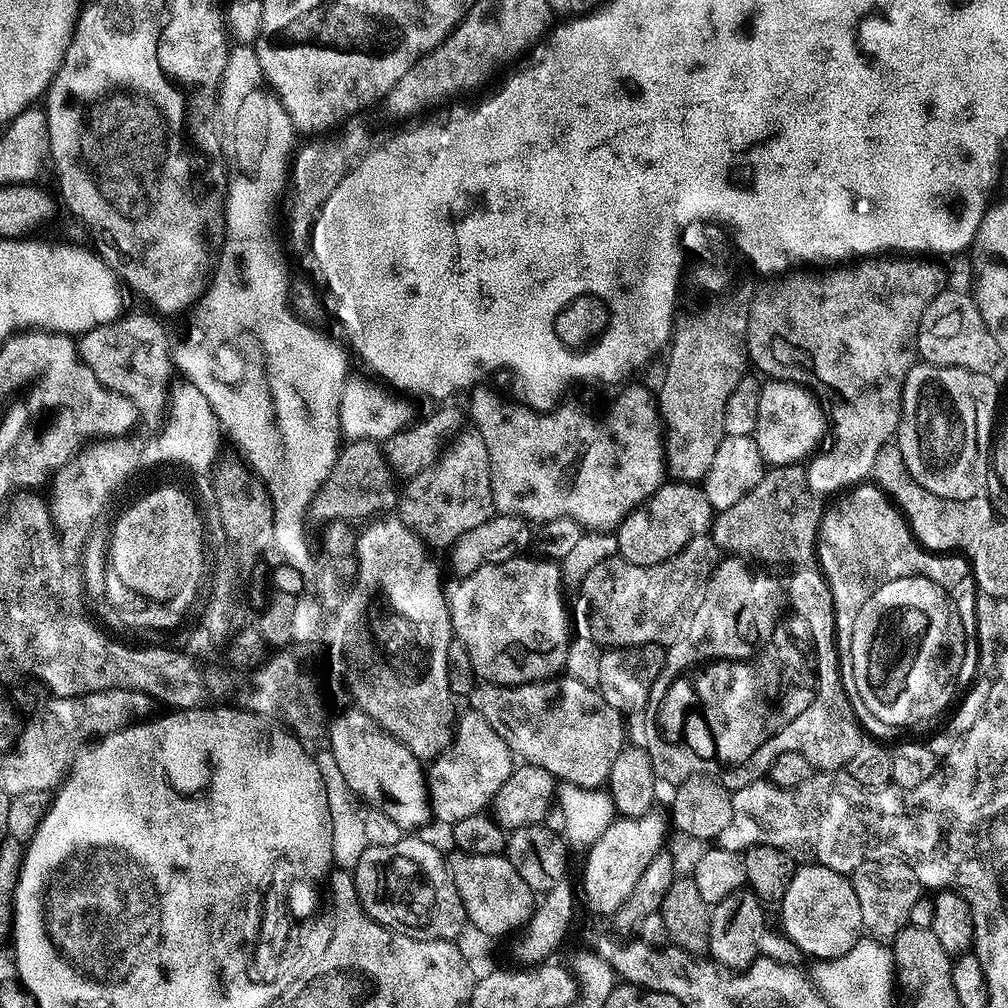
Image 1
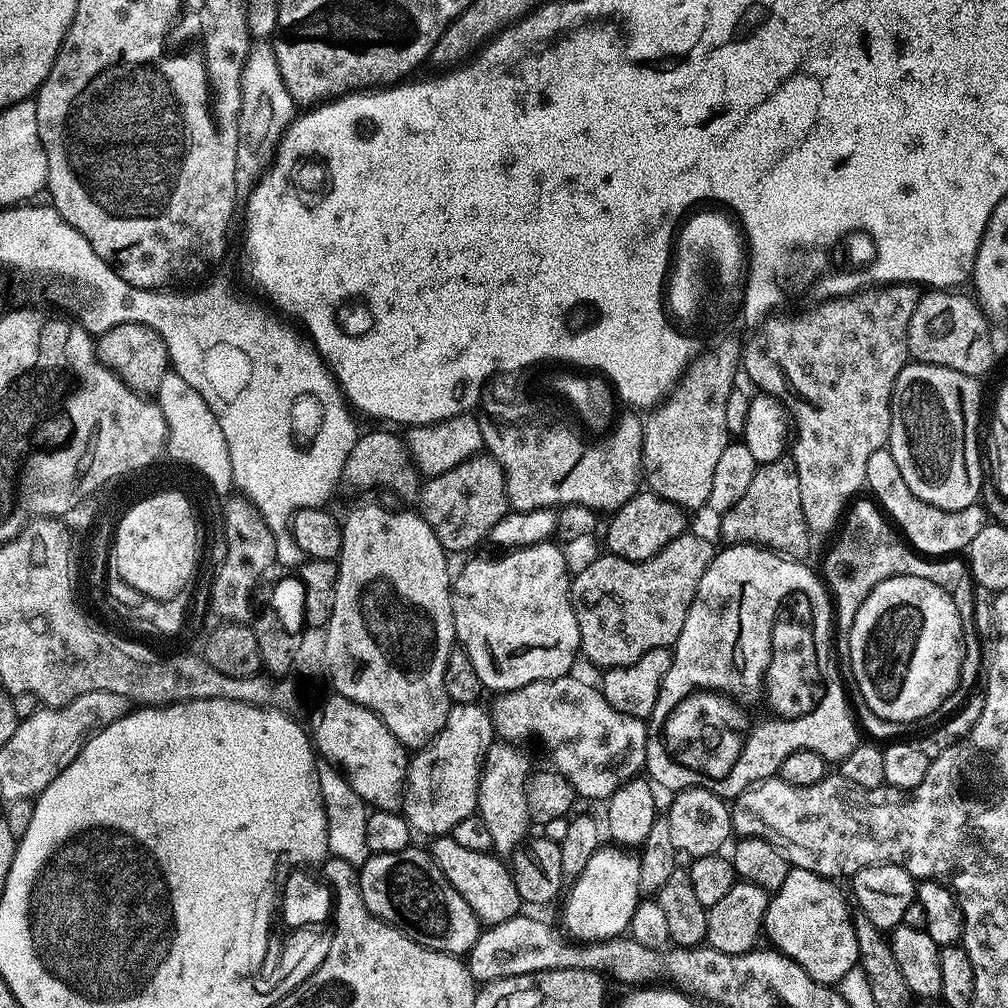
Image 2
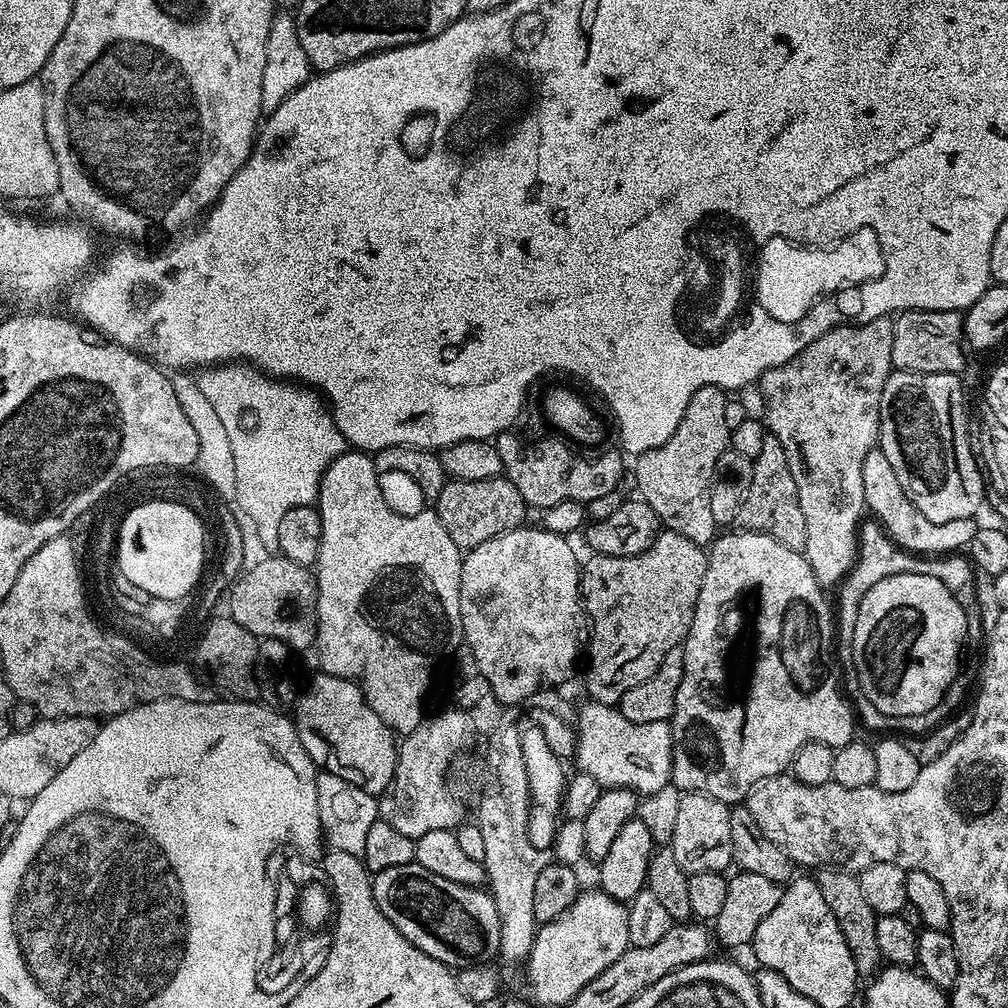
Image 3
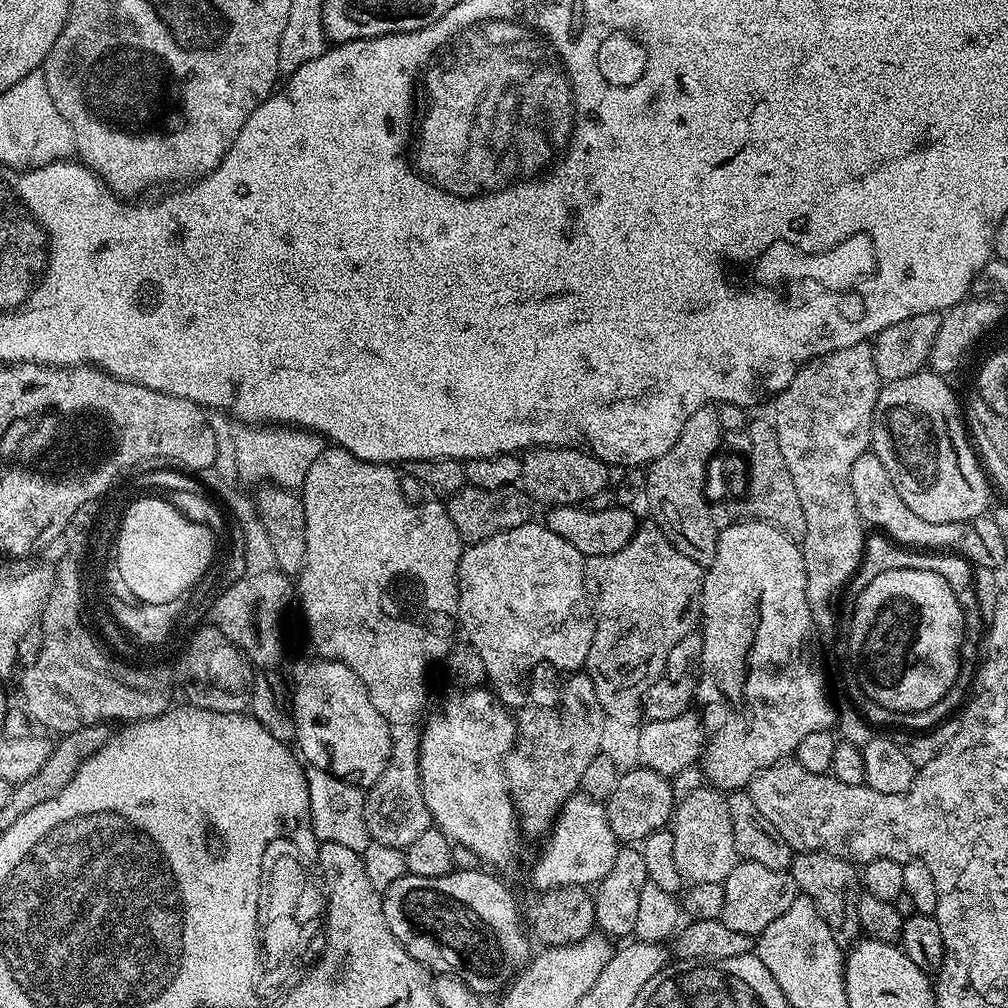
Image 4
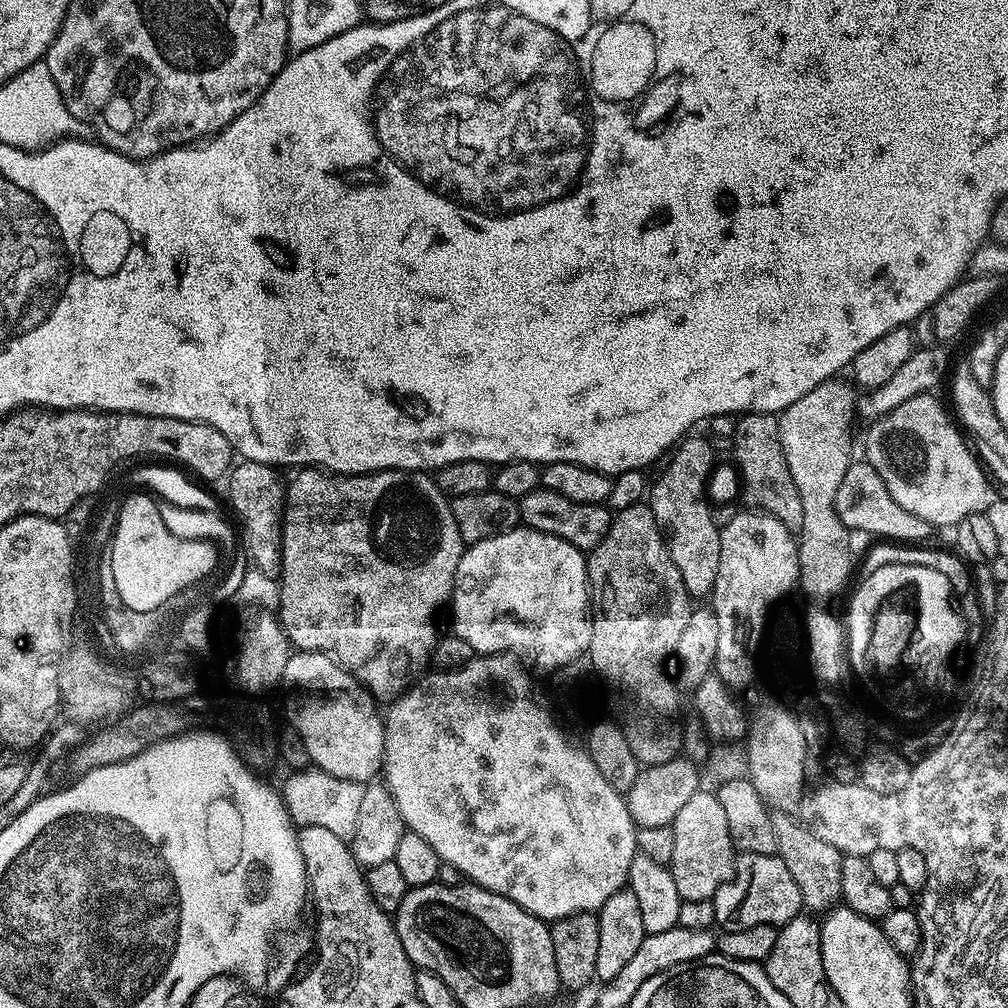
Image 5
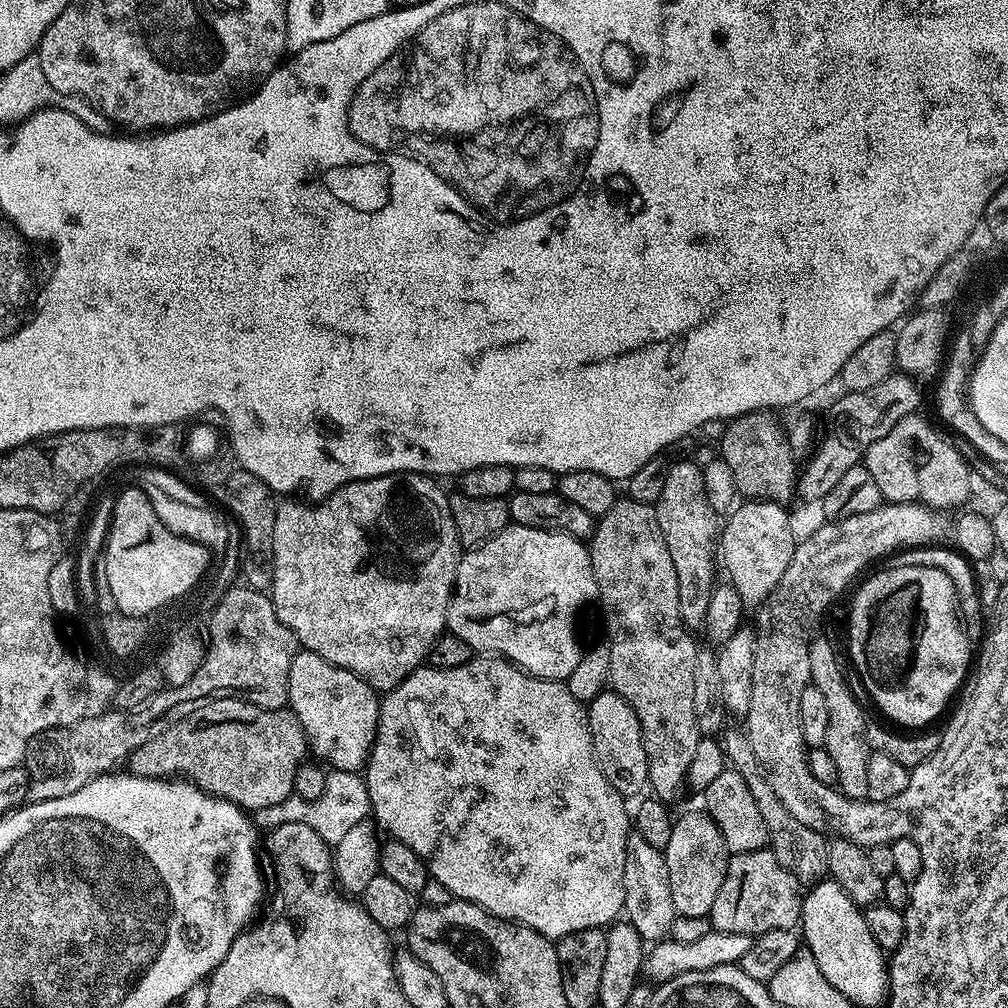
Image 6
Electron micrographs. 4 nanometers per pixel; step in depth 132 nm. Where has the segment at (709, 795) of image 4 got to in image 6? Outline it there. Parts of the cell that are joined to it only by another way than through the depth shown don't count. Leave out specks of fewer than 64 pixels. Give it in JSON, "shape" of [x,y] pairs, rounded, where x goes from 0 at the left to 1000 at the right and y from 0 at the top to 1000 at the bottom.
{"shape":[[[697,804],[672,809],[667,815],[665,835],[661,835],[657,844],[661,863],[665,863],[665,887],[671,907],[681,911],[705,910],[708,891],[712,891],[716,871],[720,871],[724,848],[710,816]]]}

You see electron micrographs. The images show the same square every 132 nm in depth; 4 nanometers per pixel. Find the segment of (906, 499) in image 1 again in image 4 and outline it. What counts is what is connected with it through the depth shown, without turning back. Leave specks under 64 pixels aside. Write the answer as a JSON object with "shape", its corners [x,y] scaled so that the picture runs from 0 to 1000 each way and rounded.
{"shape":[[[856,448],[847,457],[843,466],[843,482],[847,486],[847,498],[851,502],[851,511],[858,521],[867,523],[876,531],[882,532],[890,540],[908,542],[913,546],[940,546],[951,541],[956,535],[956,520],[928,520],[919,518],[895,498],[895,490],[887,486],[887,478],[883,478],[883,470],[879,470],[879,462],[870,454],[868,448]]]}

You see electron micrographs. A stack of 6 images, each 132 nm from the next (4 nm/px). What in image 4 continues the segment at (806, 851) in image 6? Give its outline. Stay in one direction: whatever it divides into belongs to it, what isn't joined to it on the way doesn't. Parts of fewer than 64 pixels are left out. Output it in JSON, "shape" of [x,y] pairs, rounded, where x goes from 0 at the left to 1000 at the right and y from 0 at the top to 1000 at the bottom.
{"shape":[[[790,845],[784,862],[791,882],[803,889],[815,907],[815,915],[823,919],[827,935],[835,941],[844,941],[854,932],[855,926],[851,915],[851,861],[840,853],[824,849],[822,845]]]}

